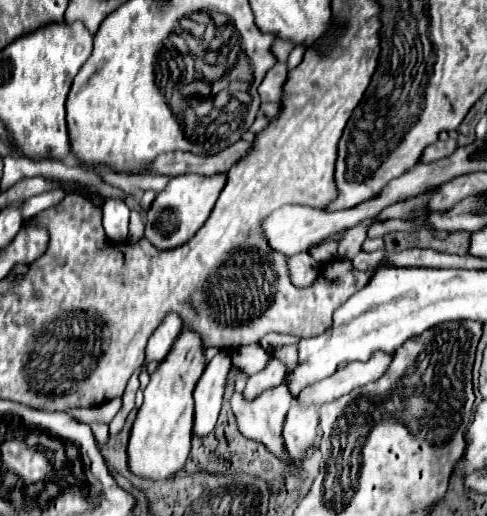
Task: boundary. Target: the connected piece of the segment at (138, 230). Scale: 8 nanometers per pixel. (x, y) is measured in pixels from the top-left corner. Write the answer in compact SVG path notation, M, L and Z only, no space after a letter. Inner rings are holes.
M131 209L127 242L136 242L144 236L145 223L138 210Z

